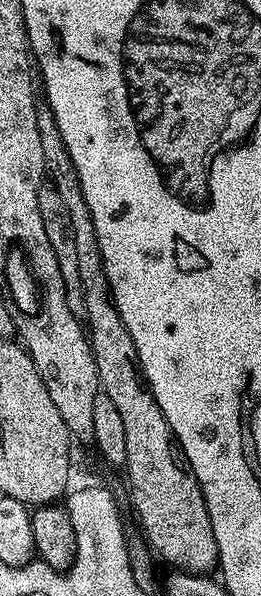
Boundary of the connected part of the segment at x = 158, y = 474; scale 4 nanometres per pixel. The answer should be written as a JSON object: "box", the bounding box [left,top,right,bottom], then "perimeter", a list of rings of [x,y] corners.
{"box":[37,103,217,574],"perimeter":[[[47,103],[38,104],[37,122],[39,123],[39,139],[43,143],[46,174],[51,175],[51,183],[55,187],[55,191],[59,191],[63,203],[67,203],[68,213],[71,214],[71,235],[75,235],[75,251],[79,255],[79,277],[85,299],[87,336],[90,345],[93,346],[93,358],[97,374],[101,377],[101,388],[111,399],[111,403],[115,403],[115,407],[123,419],[123,428],[127,439],[127,459],[123,466],[123,472],[129,476],[129,497],[133,500],[133,509],[137,512],[138,519],[141,520],[141,529],[145,532],[146,539],[149,540],[148,548],[158,558],[161,556],[167,564],[173,565],[169,567],[182,573],[208,574],[209,568],[217,565],[217,544],[215,543],[215,531],[211,531],[211,515],[207,515],[207,503],[203,499],[203,491],[199,487],[191,467],[185,462],[185,456],[181,450],[181,444],[177,441],[177,436],[171,431],[163,411],[159,411],[159,403],[155,403],[155,395],[149,390],[144,377],[141,376],[140,368],[135,364],[137,360],[135,343],[131,339],[131,331],[127,331],[119,311],[113,305],[112,297],[109,296],[109,284],[105,268],[101,266],[101,252],[91,219],[91,211],[81,194],[81,184],[79,175],[75,171],[75,163],[71,163],[71,155],[67,155],[67,147],[59,135],[59,123],[55,123],[55,115]]]}

